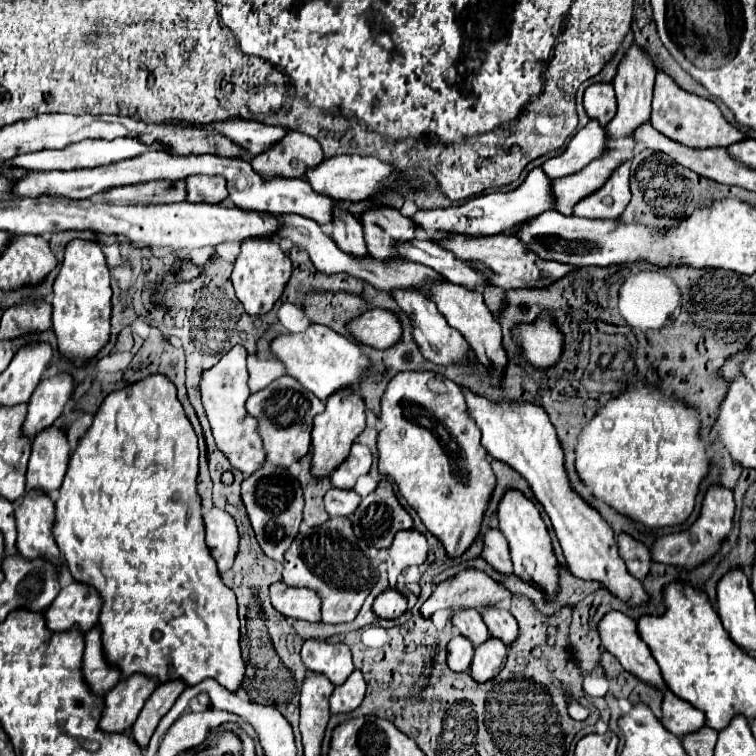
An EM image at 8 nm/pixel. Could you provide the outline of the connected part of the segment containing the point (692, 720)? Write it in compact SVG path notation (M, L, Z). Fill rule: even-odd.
M667 690L663 696L661 722L669 732L673 732L675 736L681 738L681 736L701 728L705 724L705 714L697 712L697 708L693 704L689 704L687 700L681 700L671 690Z

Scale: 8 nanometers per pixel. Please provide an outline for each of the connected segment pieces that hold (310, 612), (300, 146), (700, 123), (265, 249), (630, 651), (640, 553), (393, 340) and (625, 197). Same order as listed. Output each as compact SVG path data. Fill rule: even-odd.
M275 582L269 586L269 598L273 608L283 616L309 622L321 620L321 600L309 588L289 588L283 582Z
M287 130L287 134L269 150L253 156L251 164L257 172L281 172L281 176L301 178L305 168L319 164L321 160L323 150L313 136Z
M657 70L655 78L655 94L653 94L653 110L651 110L651 124L665 136L691 146L691 148L707 148L707 146L721 146L727 148L733 142L739 142L745 138L743 132L739 132L735 126L731 126L717 104L713 100L701 98L697 94L689 94L683 88L677 86L677 82L665 74L663 70Z
M249 238L249 240L241 242L241 252L235 260L231 280L235 286L237 298L243 302L245 310L251 316L265 314L273 308L273 304L281 296L283 286L287 284L289 276L291 276L291 260L279 248L277 240L273 240L273 238Z
M611 610L599 622L599 636L605 646L627 672L633 672L637 678L665 690L659 666L649 650L649 646L637 634L637 622L631 616L625 616L619 610Z
M621 532L617 536L617 544L619 544L619 554L627 564L627 570L637 580L643 580L649 572L649 566L651 566L649 548L641 540L637 540L637 538L633 538L631 534L625 534L625 532Z
M373 308L349 322L349 332L363 344L369 344L377 350L387 350L401 340L403 326L393 310Z
M629 160L617 166L609 180L597 192L585 196L573 206L573 214L581 218L617 218L631 200L629 168Z

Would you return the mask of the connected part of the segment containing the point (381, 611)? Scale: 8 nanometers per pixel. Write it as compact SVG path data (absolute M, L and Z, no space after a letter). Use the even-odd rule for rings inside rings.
M387 588L373 602L373 612L379 618L399 618L405 612L405 608L407 608L407 598L395 588Z

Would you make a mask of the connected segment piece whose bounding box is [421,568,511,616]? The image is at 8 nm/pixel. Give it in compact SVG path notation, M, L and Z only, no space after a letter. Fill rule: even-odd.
M465 568L459 574L455 574L453 578L443 580L441 584L437 584L437 588L433 590L431 598L421 606L421 614L423 616L433 616L433 612L445 608L445 610L457 610L457 608L485 608L489 604L497 604L503 598L509 598L511 592L505 588L503 582L495 582L487 572L477 570L477 568Z

